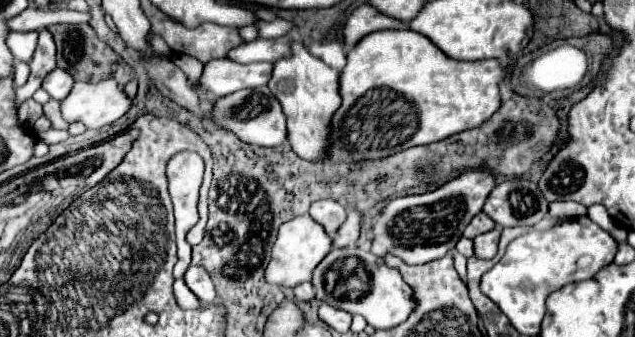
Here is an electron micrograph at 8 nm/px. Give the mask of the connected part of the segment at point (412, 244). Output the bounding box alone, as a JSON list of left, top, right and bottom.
[372,170,496,264]

